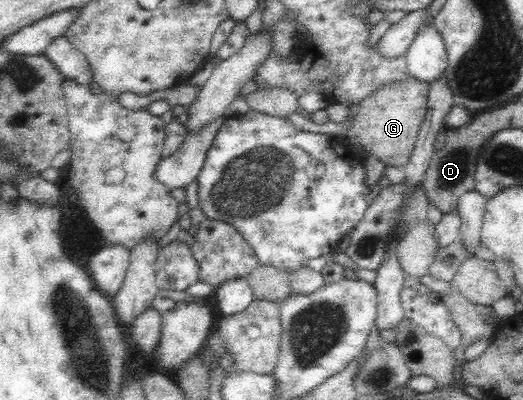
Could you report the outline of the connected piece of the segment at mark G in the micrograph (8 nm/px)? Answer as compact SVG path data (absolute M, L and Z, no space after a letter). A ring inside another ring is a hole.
M408 76L404 82L382 88L358 104L358 112L351 122L351 136L364 150L364 156L378 158L385 167L403 169L412 156L420 128L427 111L427 94L430 84L418 82Z

